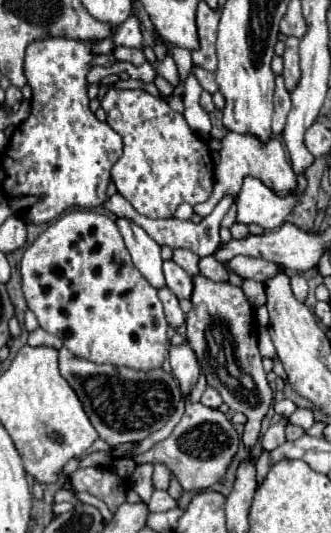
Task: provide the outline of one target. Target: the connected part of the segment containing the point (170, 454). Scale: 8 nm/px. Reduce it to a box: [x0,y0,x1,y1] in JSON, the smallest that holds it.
[113,397,239,491]

